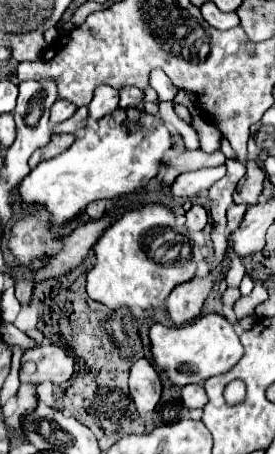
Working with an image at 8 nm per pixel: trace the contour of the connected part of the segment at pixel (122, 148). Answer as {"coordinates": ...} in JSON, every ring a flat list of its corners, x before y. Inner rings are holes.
{"coordinates":[[117,107,113,113,99,119,97,125,99,125,97,129,85,127,81,133,77,133,75,143,67,151,63,151,61,155,57,155,49,161,41,161,23,179,23,183,19,187,19,195,21,195,23,203,27,207,41,205,41,207,49,209,55,225,69,223,73,217,77,217,81,211,85,211,85,207,91,201,97,201,97,199,111,201,111,199,119,199,123,195,131,195,131,193,143,189,159,173,159,165,163,163,163,155,173,145,173,133,165,125,165,121,155,117,155,115,149,115,145,109,141,111,137,107,129,107,129,109]]}

